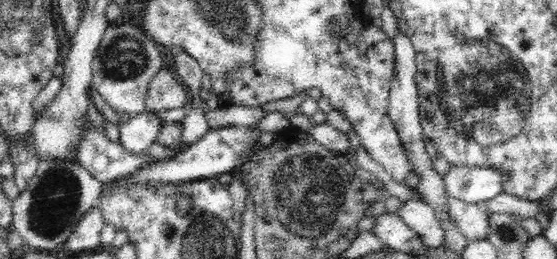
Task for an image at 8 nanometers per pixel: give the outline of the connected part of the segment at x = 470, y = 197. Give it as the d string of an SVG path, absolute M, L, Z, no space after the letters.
M450 166L442 178L447 194L467 204L491 201L499 193L505 193L506 175L497 169Z

